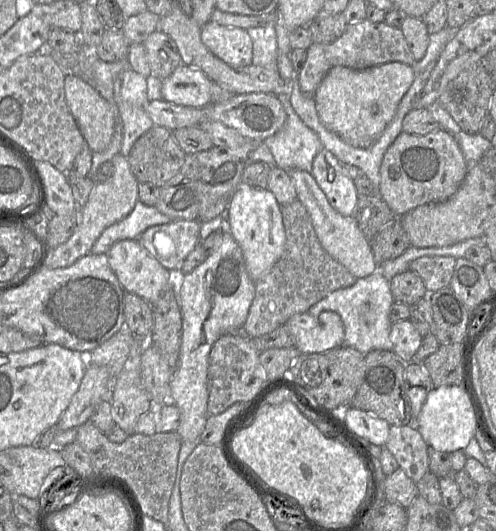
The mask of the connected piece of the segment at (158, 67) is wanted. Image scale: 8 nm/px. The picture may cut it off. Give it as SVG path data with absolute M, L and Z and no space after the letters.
M160 30L152 32L143 42L151 75L165 79L181 64L182 58L174 40Z

